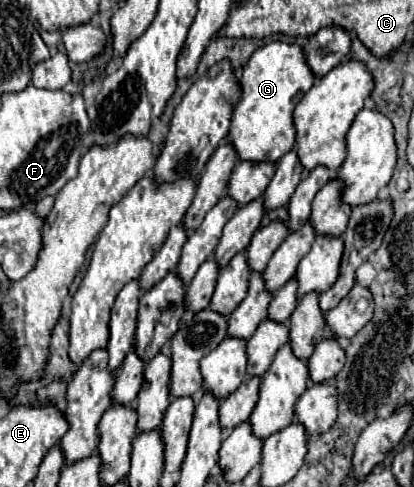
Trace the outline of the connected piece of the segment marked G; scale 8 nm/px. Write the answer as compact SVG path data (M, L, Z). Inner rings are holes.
M273 41L257 49L247 61L241 75L241 101L233 109L229 141L243 161L277 163L293 149L295 125L293 109L315 83L315 75L307 65L305 51L295 41Z

